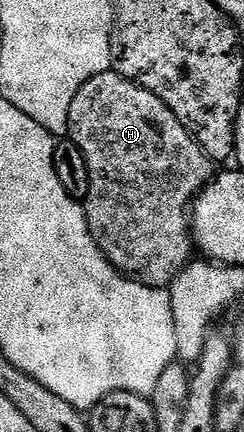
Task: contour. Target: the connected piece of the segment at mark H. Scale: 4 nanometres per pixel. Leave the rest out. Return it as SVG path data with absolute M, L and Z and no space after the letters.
M112 69L92 77L92 81L88 81L78 90L76 97L72 97L72 109L68 109L68 139L69 142L76 145L76 149L80 149L80 153L84 153L84 161L88 161L88 193L84 200L86 220L88 229L92 233L96 245L104 253L104 257L117 271L122 272L123 275L129 275L138 283L149 287L169 288L170 284L174 282L174 278L192 262L193 255L190 254L195 254L196 248L190 230L188 208L197 199L198 194L204 190L206 184L214 178L215 160L209 159L204 153L204 149L200 149L198 142L188 133L188 129L184 129L180 125L176 113L172 113L172 109L168 109L168 105L164 105L164 101L160 101L160 97L156 97L134 80L116 74Z

